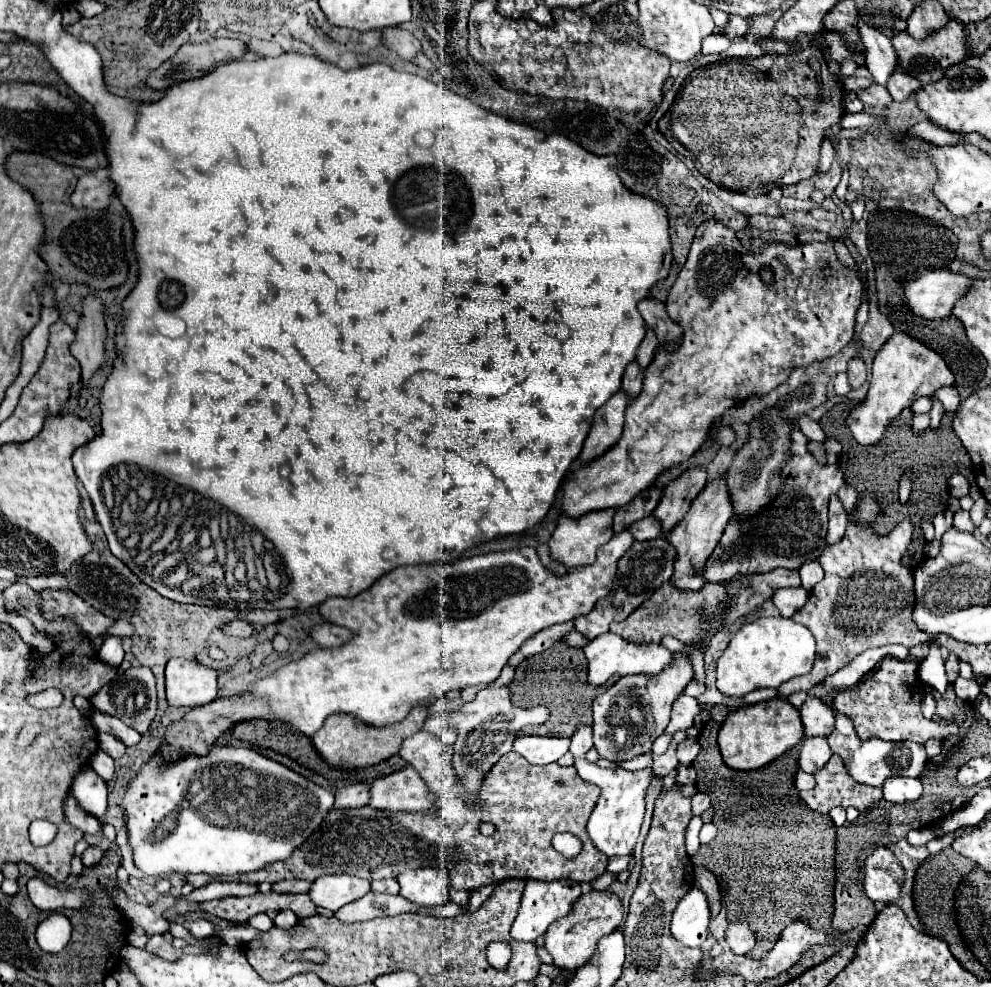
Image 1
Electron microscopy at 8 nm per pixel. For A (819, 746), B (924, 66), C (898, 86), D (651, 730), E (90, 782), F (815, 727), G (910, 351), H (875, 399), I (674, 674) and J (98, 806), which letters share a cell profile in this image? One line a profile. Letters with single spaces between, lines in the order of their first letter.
A
B
C
D I
E J
F
G H

